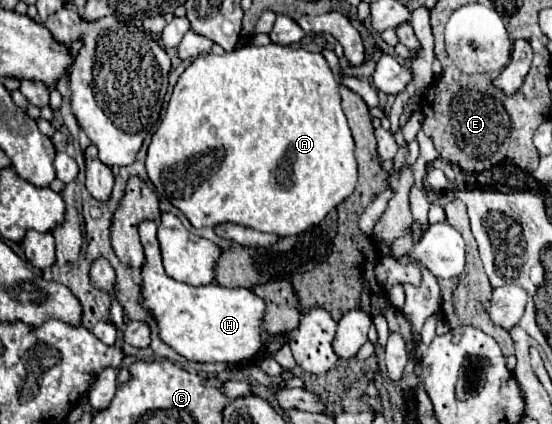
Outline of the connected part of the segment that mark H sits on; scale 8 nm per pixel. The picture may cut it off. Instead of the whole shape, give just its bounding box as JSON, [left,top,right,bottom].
[139,223,265,363]

